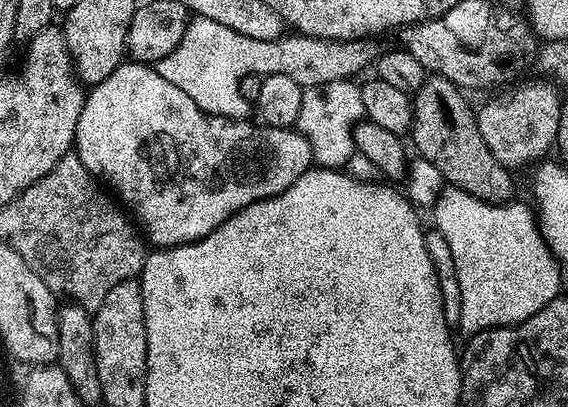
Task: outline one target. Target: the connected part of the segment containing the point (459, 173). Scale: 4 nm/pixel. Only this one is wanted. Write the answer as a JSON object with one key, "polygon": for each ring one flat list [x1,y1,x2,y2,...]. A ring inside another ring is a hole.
{"polygon":[[434,74,415,92,411,140,417,146,416,154,435,165,448,186,463,189,479,201,508,204,514,198,510,168,495,161,495,153,487,149,487,141,479,133,474,108,469,108,461,95,464,95,462,88]]}

